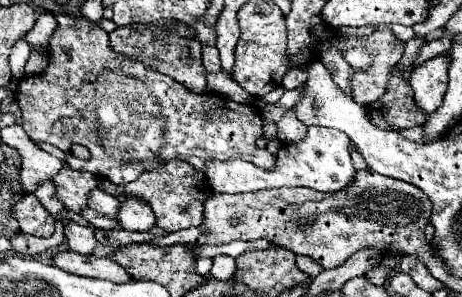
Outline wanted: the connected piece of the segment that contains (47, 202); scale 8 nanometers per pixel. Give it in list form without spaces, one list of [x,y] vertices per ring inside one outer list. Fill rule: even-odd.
[[[46,179],[46,181],[40,181],[34,195],[38,197],[38,201],[50,211],[50,215],[58,217],[62,211],[64,211],[64,205],[62,201],[56,197],[56,191],[54,191],[54,181],[52,179]]]

